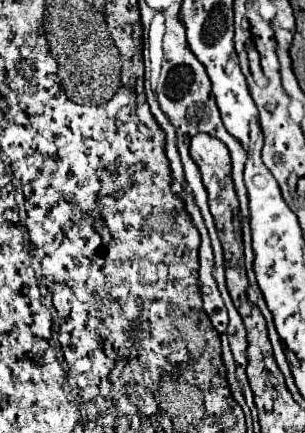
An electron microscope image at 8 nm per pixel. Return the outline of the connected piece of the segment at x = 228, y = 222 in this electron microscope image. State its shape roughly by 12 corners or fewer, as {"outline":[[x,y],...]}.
{"outline":[[197,134],[191,158],[229,262],[243,254],[239,200],[229,150]]}

